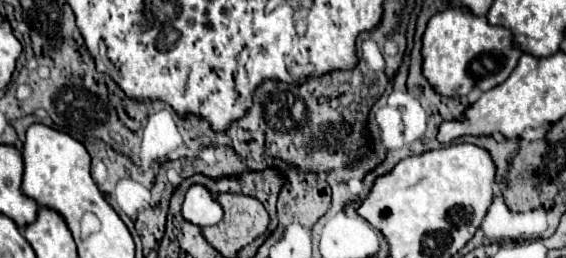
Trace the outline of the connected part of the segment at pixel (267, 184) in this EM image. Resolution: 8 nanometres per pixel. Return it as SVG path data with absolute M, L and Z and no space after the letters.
M245 171L233 177L221 177L221 179L211 179L205 175L193 175L189 179L183 179L183 183L177 187L177 193L173 197L173 203L177 205L181 199L181 193L185 193L193 183L201 183L205 187L209 187L209 191L213 193L245 193L245 195L253 195L257 197L267 213L271 215L271 229L275 227L275 203L277 197L281 193L283 187L283 179L267 179L267 175L257 173L257 171Z

